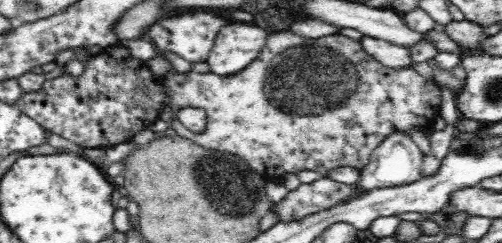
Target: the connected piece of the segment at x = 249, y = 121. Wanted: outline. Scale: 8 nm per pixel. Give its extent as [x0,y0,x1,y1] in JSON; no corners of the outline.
[167,31,442,180]

